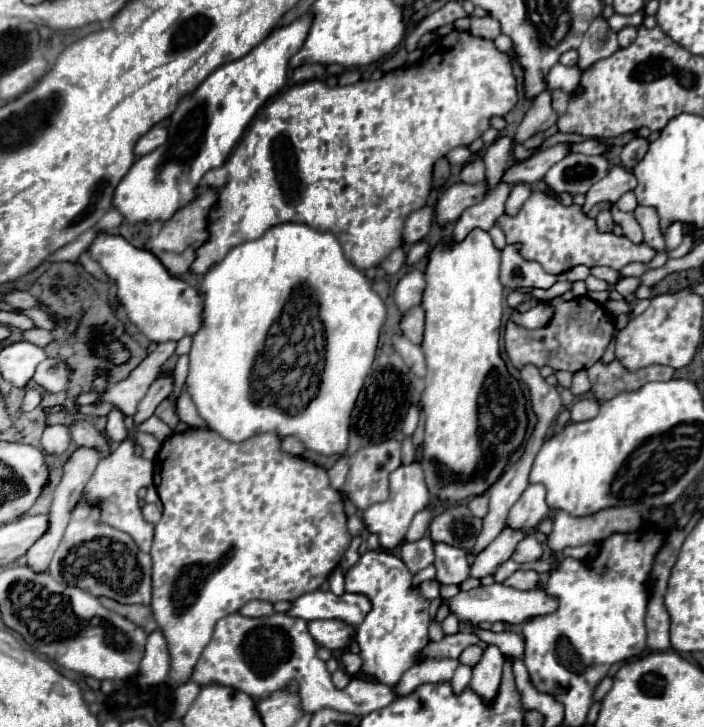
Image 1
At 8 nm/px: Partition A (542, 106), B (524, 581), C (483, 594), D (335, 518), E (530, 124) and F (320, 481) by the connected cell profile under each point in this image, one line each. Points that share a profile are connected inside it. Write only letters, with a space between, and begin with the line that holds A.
A E
B
C
D F

